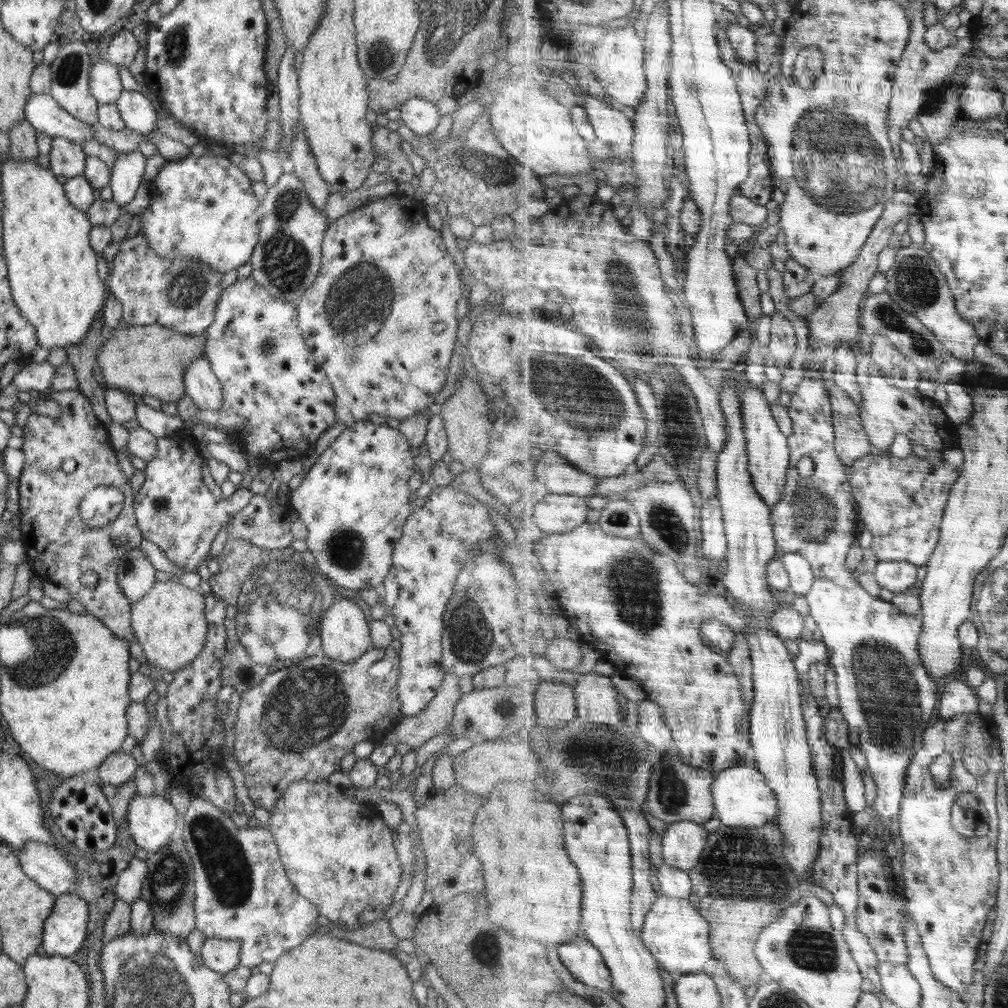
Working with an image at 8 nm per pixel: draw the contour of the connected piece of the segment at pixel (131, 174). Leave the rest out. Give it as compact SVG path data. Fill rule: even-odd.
M139 150L126 153L118 152L118 158L116 158L114 168L111 170L109 187L113 192L113 201L119 204L122 212L125 212L123 209L126 208L126 204L132 202L132 198L136 196L138 188L142 185L142 176L144 170L146 170L146 159L147 156L144 156Z

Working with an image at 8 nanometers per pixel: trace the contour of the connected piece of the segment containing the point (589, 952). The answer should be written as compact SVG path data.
M572 940L569 944L564 944L560 952L562 960L579 982L600 990L613 990L612 970L606 963L603 952L590 940Z

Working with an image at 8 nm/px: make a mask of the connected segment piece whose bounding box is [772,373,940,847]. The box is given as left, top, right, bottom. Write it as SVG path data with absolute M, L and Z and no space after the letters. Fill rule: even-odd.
M818 373L816 377L805 377L804 380L799 384L798 390L792 394L792 401L789 409L795 426L794 433L789 437L792 448L791 470L788 473L787 487L786 490L784 490L783 501L772 509L772 520L775 526L777 546L784 553L798 552L797 554L802 554L805 558L808 558L808 561L813 565L813 570L816 575L816 582L812 590L810 590L810 593L808 593L805 597L809 602L811 610L810 613L813 615L819 630L823 634L822 640L824 640L829 648L831 662L839 674L839 690L841 698L841 706L839 707L839 710L844 714L844 717L846 717L848 723L850 723L850 736L853 746L862 749L862 751L866 753L871 774L878 788L877 798L875 799L873 806L876 808L876 811L878 811L879 814L877 821L880 828L880 835L877 839L878 845L883 847L887 838L889 838L891 829L895 827L895 819L898 819L901 816L900 811L902 811L903 808L904 789L907 788L908 784L908 769L911 768L912 761L914 761L916 758L916 753L920 752L920 749L924 748L924 732L930 728L930 722L932 722L934 710L936 710L936 706L938 706L938 690L940 690L940 688L938 688L936 679L934 676L932 676L931 671L928 670L928 667L923 659L923 654L920 653L920 640L922 640L924 634L924 619L922 615L919 616L906 614L903 610L900 610L900 607L896 606L893 601L887 602L880 599L880 597L872 596L872 594L870 594L870 592L868 592L868 590L862 586L862 583L858 579L857 573L852 572L852 570L847 567L850 550L852 550L852 547L854 544L856 544L856 540L860 538L861 532L858 531L858 522L860 522L862 519L862 509L860 509L859 501L854 497L851 480L848 478L849 466L842 461L842 458L837 450L835 415L829 386L830 383L828 380L826 380L825 375ZM806 458L814 460L814 464L816 464L816 471L814 471L814 475L812 475L810 478L804 478L804 476L800 474L800 469L798 469L800 467L800 462Z

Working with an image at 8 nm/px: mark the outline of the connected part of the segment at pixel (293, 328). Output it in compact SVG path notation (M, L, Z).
M242 277L222 290L216 304L212 324L206 329L208 341L204 354L213 373L222 385L222 406L220 410L199 410L197 420L185 422L186 429L196 423L236 434L238 445L254 457L266 458L272 466L280 460L299 460L307 456L323 434L337 422L334 410L335 392L317 364L311 350L308 350L298 326L296 305L272 297L252 277Z

